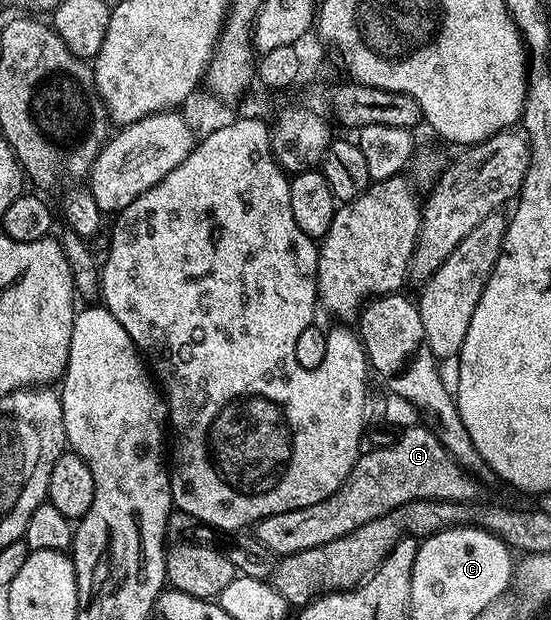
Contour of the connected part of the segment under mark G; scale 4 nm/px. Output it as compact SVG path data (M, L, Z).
M426 426L404 427L396 435L399 436L384 447L364 450L347 480L325 501L259 520L253 527L255 539L273 556L282 557L337 541L337 537L345 537L353 529L418 499L473 503L480 498L480 480L470 475Z

